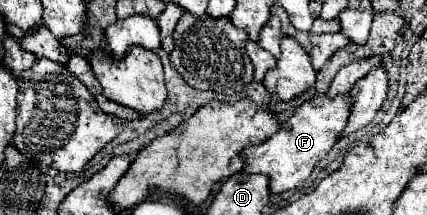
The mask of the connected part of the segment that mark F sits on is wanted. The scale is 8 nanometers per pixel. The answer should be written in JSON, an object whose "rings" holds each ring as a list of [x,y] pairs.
{"rings":[[[317,95],[309,101],[305,101],[303,105],[299,105],[295,109],[295,113],[285,119],[277,133],[271,135],[269,139],[265,139],[261,145],[251,145],[251,147],[245,147],[243,149],[243,173],[261,173],[261,175],[267,175],[269,177],[269,191],[271,193],[285,193],[289,189],[295,189],[299,187],[313,171],[313,167],[323,159],[327,157],[329,149],[335,145],[335,141],[339,139],[339,133],[343,131],[343,127],[347,125],[347,117],[349,117],[349,95],[337,95],[337,99],[329,99],[327,95]]]}

